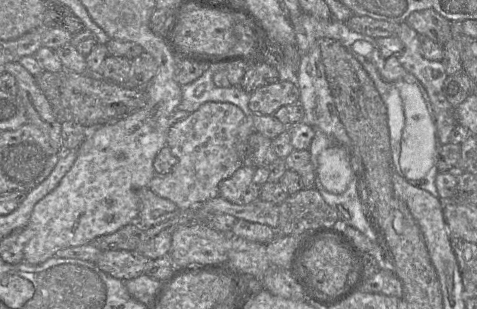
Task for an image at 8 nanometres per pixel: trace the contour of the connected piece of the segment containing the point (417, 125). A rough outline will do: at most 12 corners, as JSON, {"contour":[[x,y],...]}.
{"contour":[[396,81],[407,180],[434,165],[436,124],[418,85]]}

